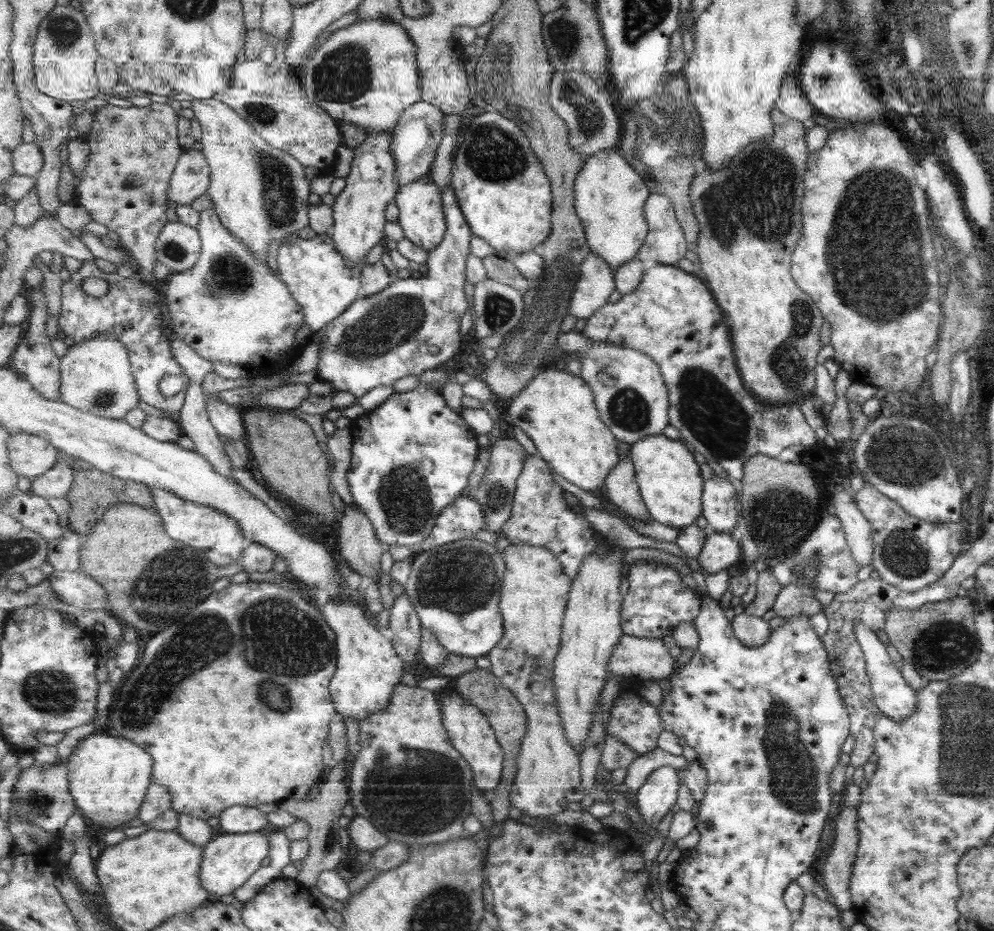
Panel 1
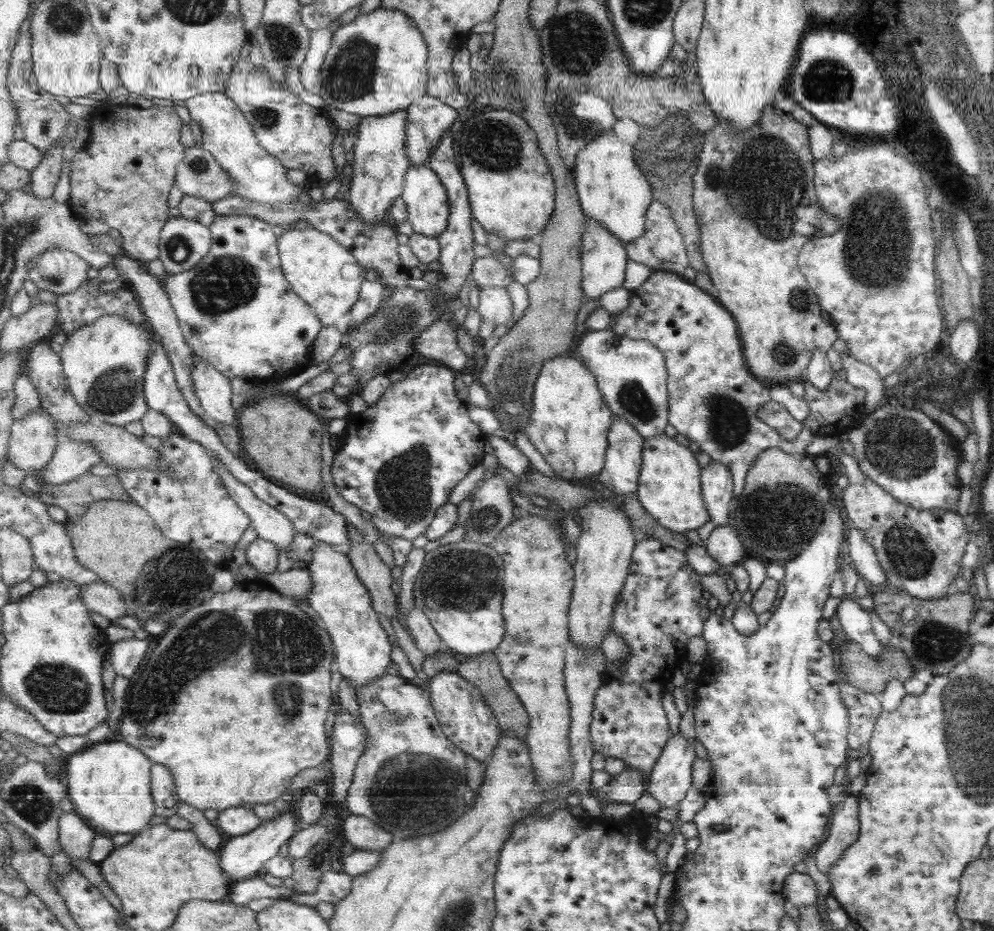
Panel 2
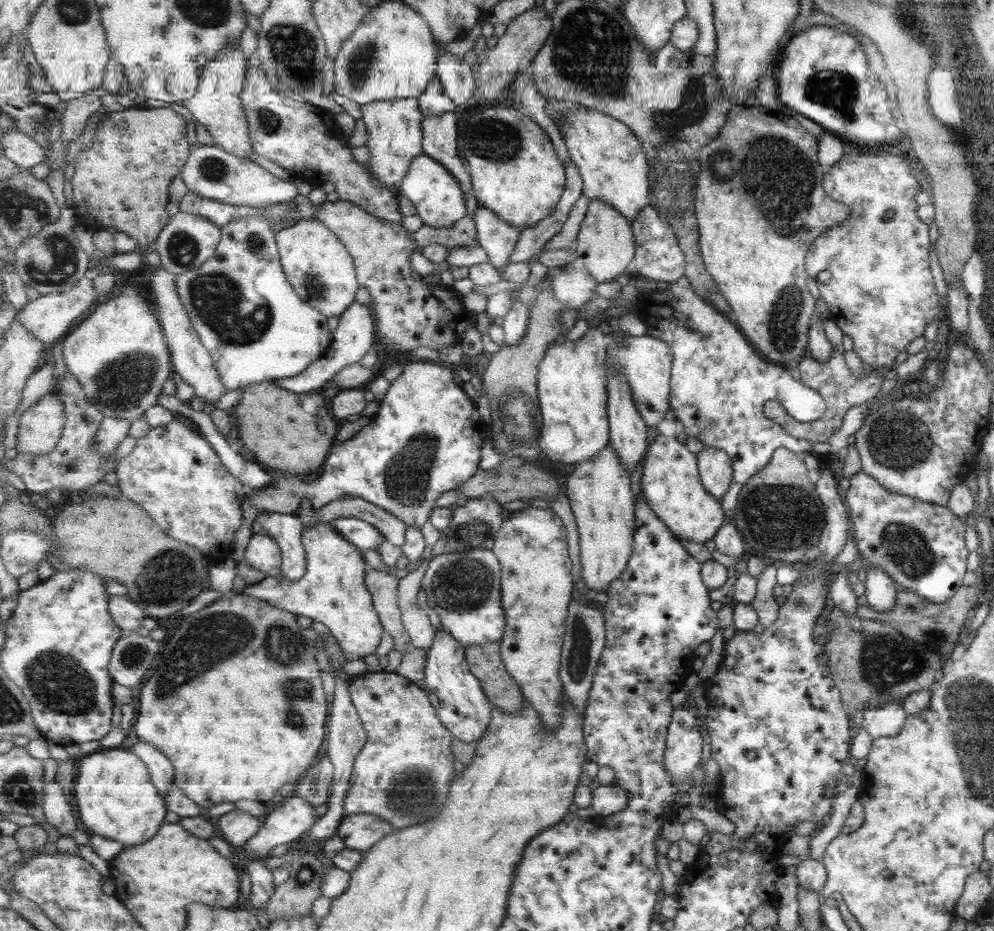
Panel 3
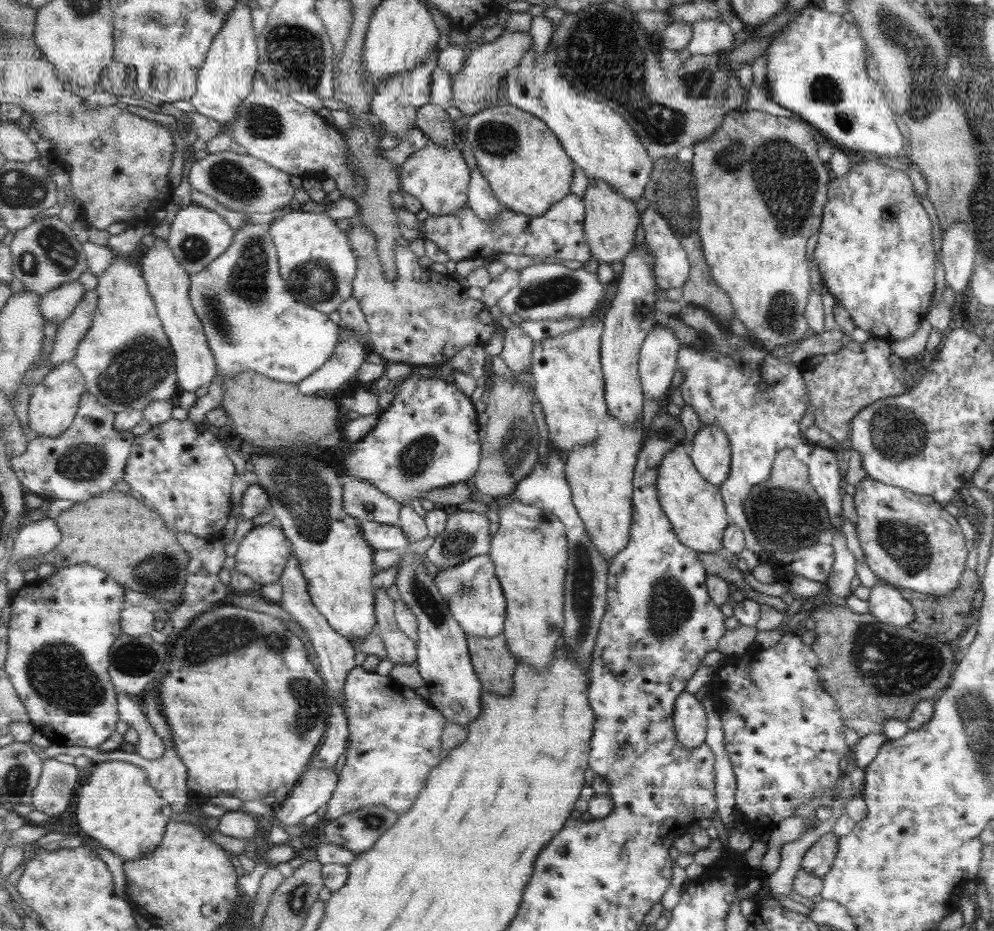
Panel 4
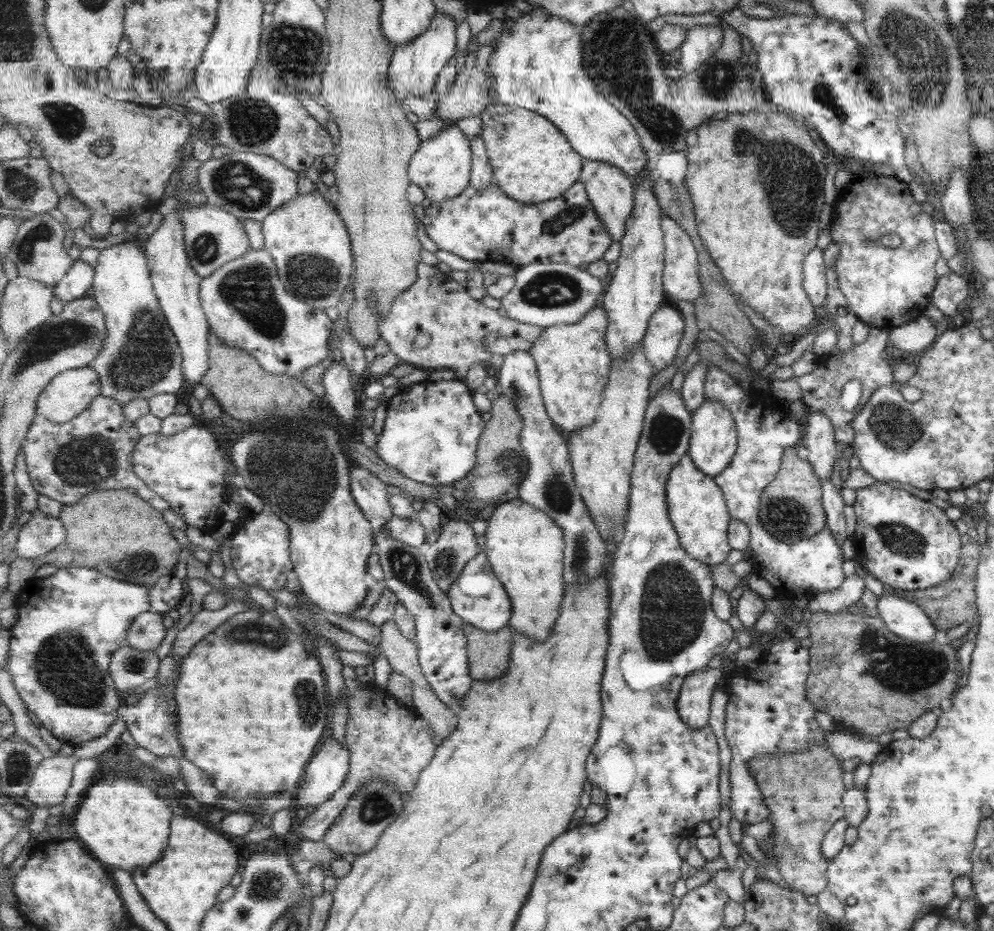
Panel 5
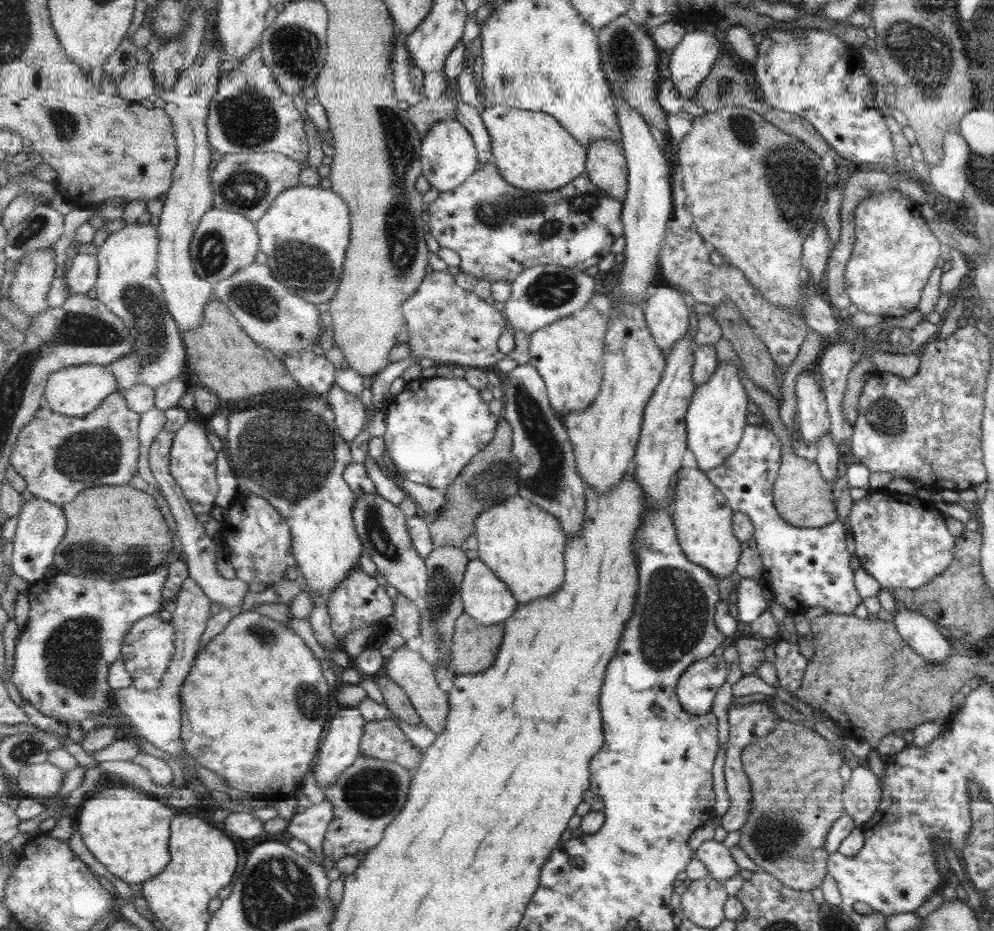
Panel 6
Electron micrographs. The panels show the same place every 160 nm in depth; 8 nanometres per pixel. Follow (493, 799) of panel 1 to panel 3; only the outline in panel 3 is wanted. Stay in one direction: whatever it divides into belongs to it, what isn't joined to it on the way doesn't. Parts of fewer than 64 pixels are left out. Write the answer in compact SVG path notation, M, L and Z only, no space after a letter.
M501 641L467 646L469 668L480 679L493 707L511 713L524 710L525 698L520 683L505 666L501 649Z

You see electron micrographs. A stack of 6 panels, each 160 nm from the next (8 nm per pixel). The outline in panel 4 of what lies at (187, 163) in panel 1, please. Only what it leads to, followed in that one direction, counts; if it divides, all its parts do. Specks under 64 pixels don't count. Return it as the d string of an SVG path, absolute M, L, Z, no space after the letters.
M237 152L200 154L191 165L188 176L193 190L212 197L233 211L272 213L285 205L294 204L295 186L291 184L291 174L253 155Z

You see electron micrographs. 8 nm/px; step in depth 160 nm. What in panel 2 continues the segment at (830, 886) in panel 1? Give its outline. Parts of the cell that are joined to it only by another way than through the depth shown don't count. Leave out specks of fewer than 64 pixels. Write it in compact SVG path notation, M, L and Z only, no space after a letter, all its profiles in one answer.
M847 793L829 816L824 839L811 854L817 870L825 874L858 837L858 806L855 794Z

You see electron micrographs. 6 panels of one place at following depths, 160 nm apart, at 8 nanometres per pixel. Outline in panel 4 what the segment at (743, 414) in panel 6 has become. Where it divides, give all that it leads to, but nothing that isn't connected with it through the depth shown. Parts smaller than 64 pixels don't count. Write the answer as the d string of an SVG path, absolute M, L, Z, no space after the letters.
M701 424L689 447L693 462L709 483L721 487L732 472L732 442L716 424Z

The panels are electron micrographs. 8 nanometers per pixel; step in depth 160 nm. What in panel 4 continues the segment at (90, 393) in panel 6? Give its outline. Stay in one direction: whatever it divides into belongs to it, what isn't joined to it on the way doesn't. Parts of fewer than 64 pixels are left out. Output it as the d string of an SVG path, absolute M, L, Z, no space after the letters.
M68 362L53 369L44 381L34 387L29 399L29 427L31 432L38 436L50 436L57 438L66 431L75 420L84 392L88 391L88 385L84 374L75 366L74 362Z

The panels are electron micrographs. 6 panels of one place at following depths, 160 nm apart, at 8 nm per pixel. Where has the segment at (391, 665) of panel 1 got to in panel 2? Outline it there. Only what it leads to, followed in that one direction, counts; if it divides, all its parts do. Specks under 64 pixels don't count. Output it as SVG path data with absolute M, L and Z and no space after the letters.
M314 542L308 558L312 588L305 597L337 647L337 670L344 678L348 678L355 690L367 686L387 672L387 668L392 665L393 650L380 622L380 615L372 603L372 595L358 577L348 554L335 552L333 545Z

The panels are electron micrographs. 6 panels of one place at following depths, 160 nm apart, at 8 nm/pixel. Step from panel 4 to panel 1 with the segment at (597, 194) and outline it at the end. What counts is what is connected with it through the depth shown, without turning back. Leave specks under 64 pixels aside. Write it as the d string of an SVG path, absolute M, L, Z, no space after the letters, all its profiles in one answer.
M591 252L580 266L580 280L575 284L575 290L570 300L569 313L576 318L592 317L600 308L607 305L609 296L617 289L616 271L596 252Z

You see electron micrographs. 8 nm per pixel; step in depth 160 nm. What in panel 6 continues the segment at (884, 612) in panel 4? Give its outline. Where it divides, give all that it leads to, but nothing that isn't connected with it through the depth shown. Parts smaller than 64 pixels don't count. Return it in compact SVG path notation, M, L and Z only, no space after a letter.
M899 605L891 614L893 630L921 658L938 665L953 652L948 639L943 638L934 623L922 614Z

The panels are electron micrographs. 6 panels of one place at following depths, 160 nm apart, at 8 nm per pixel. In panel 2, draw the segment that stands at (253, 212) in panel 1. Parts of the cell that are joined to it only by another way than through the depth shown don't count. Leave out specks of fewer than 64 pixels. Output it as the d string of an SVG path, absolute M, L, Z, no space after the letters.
M209 92L190 98L185 104L191 118L202 129L202 147L213 153L217 162L232 175L237 196L275 206L284 202L298 202L300 194L308 190L306 183L295 185L289 180L288 168L261 146L252 123L229 95Z

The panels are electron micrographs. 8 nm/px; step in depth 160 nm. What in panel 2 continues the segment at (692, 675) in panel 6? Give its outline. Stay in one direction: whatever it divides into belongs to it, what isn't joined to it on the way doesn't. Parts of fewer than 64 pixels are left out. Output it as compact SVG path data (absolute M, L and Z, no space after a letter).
M679 732L672 735L657 765L653 767L652 777L646 787L647 793L665 808L678 807L689 789L694 786L694 762L697 759L693 741L689 743Z

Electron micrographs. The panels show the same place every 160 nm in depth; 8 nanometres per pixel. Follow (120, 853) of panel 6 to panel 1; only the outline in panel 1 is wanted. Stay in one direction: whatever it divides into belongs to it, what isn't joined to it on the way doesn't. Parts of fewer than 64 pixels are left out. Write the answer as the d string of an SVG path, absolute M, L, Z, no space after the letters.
M97 730L79 743L70 758L67 763L70 791L78 811L89 823L117 829L139 818L154 778L154 760L148 750L121 735L111 736Z

